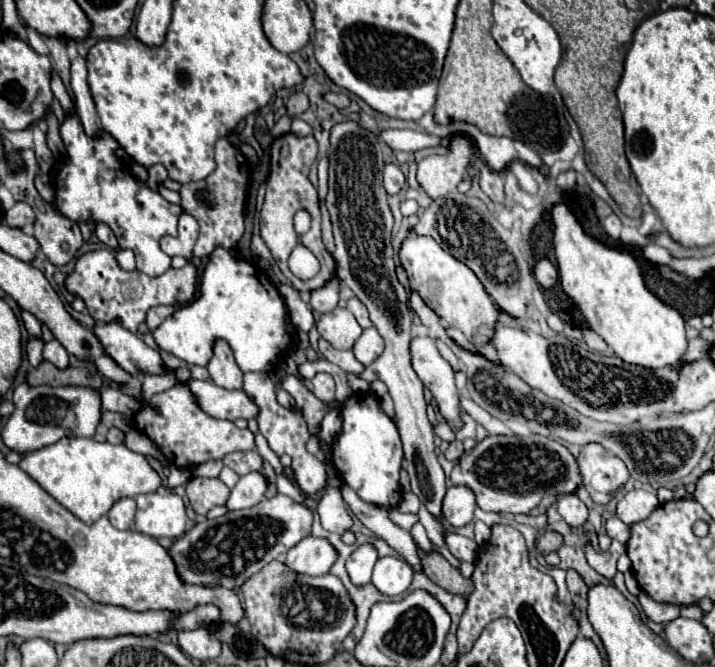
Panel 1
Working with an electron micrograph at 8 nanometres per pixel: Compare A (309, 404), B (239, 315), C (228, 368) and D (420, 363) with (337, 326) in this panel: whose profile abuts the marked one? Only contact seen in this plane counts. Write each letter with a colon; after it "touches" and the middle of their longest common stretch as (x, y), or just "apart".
A: apart
B: apart
C: apart
D: apart

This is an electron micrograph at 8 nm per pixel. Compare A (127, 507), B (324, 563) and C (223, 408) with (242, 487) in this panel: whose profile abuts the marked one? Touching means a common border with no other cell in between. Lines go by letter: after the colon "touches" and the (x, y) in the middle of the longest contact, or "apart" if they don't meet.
A: apart
B: apart
C: apart

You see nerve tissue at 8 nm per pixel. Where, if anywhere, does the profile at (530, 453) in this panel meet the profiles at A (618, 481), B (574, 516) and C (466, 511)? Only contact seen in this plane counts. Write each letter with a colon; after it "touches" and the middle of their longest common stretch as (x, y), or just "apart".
A: touches (578, 470)
B: touches (563, 495)
C: touches (468, 490)

